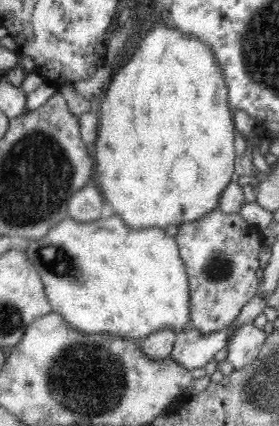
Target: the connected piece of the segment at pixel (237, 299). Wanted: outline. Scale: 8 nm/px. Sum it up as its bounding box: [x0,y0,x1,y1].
[175,209,262,334]

